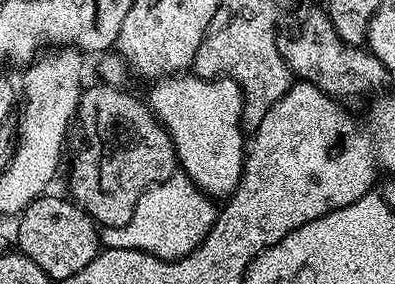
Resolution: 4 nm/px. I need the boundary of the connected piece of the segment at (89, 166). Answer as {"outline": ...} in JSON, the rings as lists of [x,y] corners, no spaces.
{"outline":[[[97,84],[98,86],[87,85],[82,91],[82,99],[78,101],[78,112],[76,115],[77,125],[82,125],[82,138],[86,141],[86,147],[78,154],[78,159],[70,166],[70,191],[69,197],[77,202],[89,217],[93,218],[99,227],[123,226],[128,224],[128,220],[132,220],[132,212],[136,208],[136,204],[140,200],[140,196],[148,189],[152,188],[156,183],[168,180],[176,172],[176,155],[174,145],[170,139],[170,135],[162,128],[162,123],[155,118],[151,112],[149,105],[145,101],[142,102],[138,98],[133,98],[130,94],[125,94],[125,89],[115,86],[107,86],[105,84]]]}

